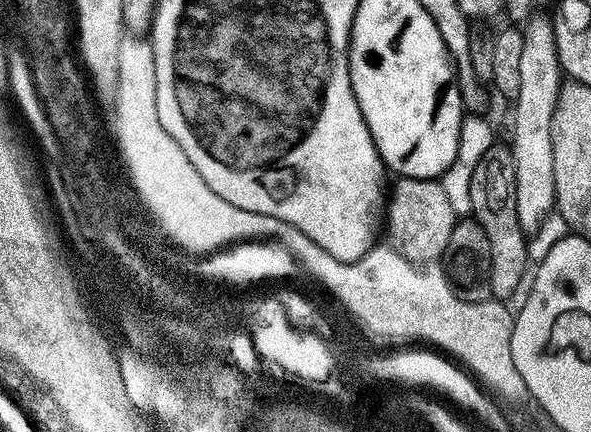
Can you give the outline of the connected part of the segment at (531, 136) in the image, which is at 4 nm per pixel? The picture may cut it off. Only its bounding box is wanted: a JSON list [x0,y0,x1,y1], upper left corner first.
[512,16,562,234]

